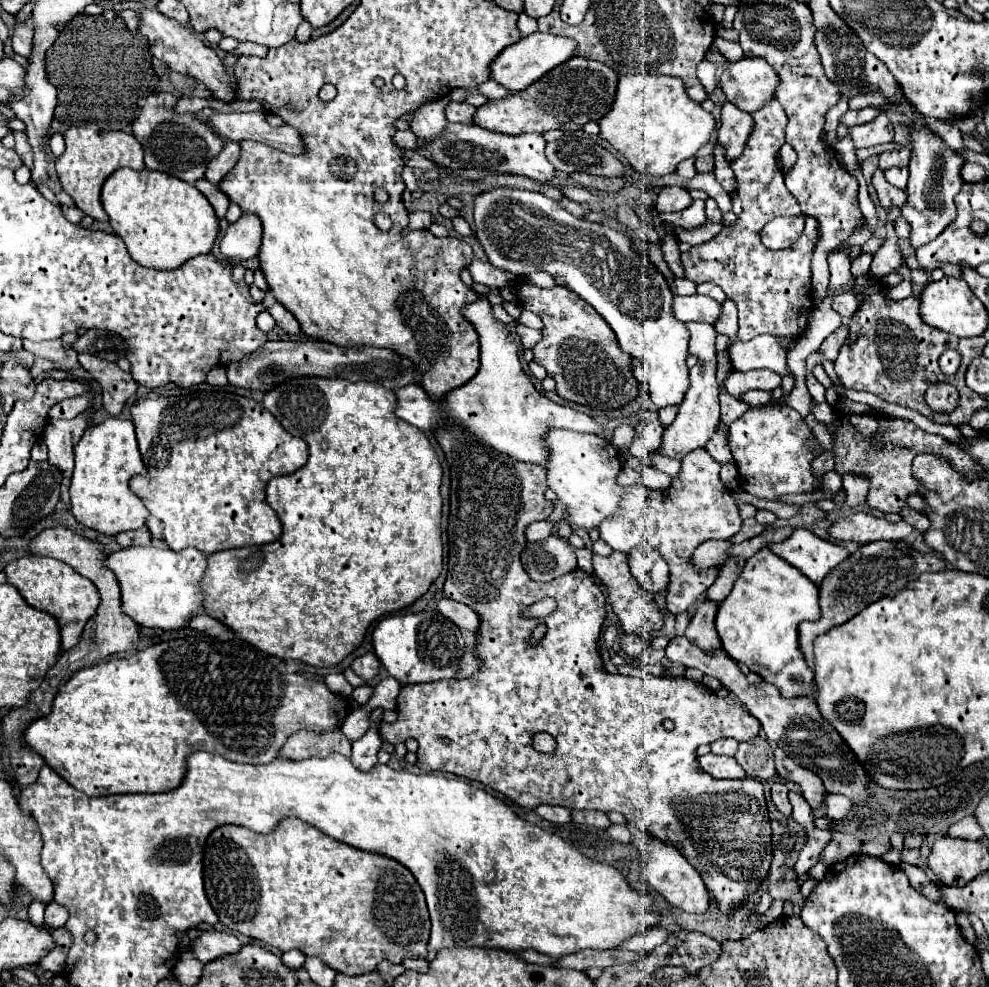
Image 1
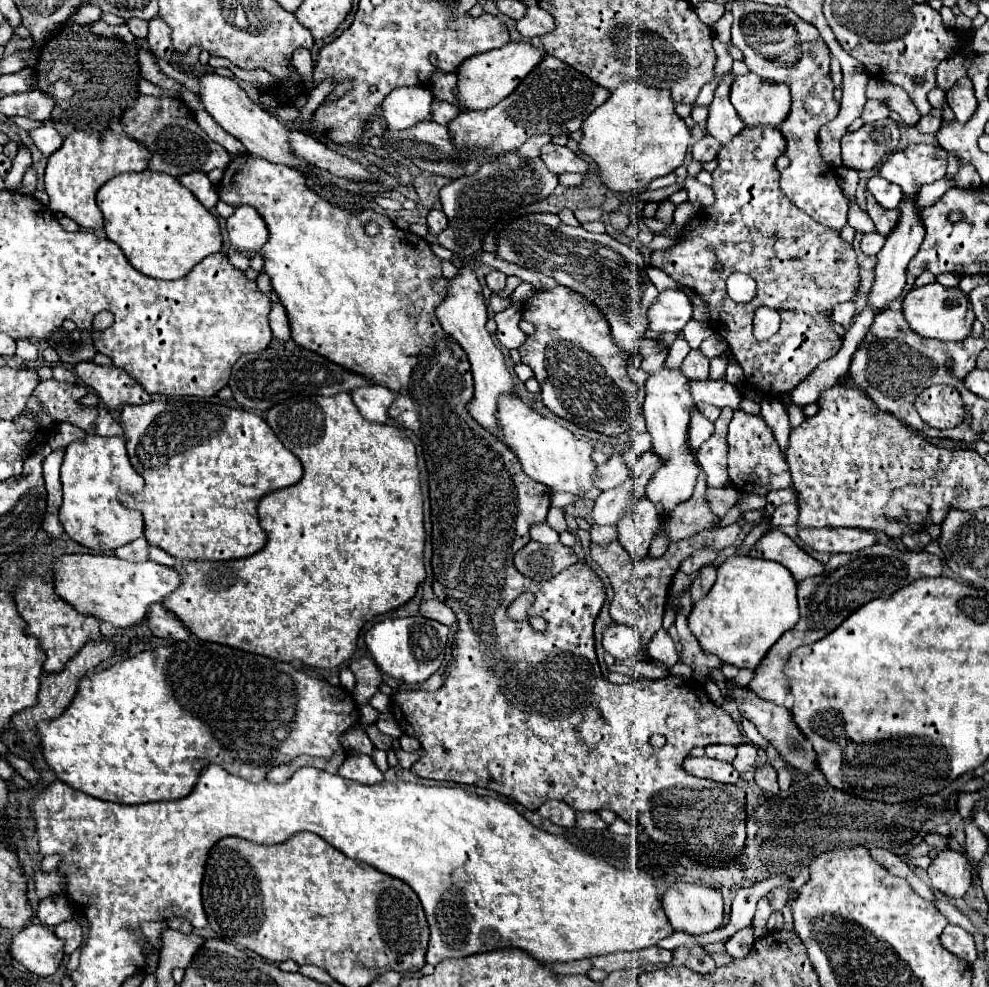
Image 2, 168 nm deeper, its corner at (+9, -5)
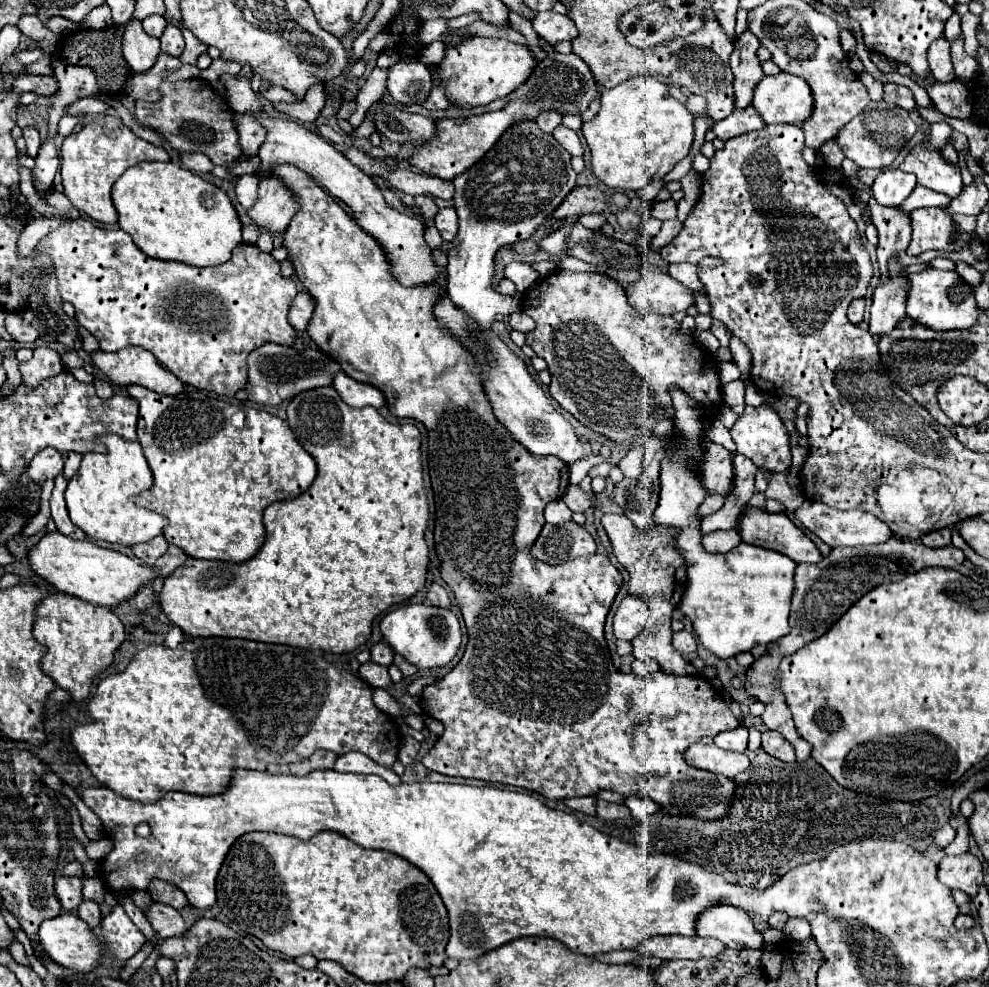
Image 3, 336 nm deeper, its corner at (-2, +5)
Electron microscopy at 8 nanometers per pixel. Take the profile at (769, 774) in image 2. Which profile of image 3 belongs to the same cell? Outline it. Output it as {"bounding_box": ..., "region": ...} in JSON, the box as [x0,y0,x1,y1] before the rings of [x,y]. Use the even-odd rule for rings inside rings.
{"bounding_box":[763,730,795,762],"region":[[[771,730],[763,732],[763,750],[783,762],[795,762],[793,746],[781,734],[775,734]]]}

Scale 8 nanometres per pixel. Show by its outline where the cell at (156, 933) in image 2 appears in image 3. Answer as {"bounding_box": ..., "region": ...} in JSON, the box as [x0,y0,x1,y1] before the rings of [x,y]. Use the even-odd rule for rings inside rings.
{"bounding_box":[130,890,153,911],"region":[[[138,890],[130,894],[131,899],[137,907],[145,911],[153,903],[150,894],[144,890]]]}

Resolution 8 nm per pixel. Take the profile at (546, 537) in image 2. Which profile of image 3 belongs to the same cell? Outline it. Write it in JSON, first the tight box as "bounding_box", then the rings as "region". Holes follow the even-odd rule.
{"bounding_box":[545,500,571,524],"region":[[[555,500],[555,502],[549,502],[547,508],[545,508],[545,520],[549,524],[561,524],[561,522],[569,522],[571,520],[571,510],[567,508],[565,502],[561,500]]]}

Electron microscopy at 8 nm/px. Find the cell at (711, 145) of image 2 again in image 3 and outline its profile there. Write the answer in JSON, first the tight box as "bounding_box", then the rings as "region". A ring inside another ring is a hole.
{"bounding_box":[713,106,765,140],"region":[[[749,106],[747,110],[733,110],[731,116],[727,116],[721,122],[715,122],[713,132],[717,138],[729,140],[729,138],[735,138],[745,132],[761,130],[763,126],[765,126],[765,122],[759,118],[759,114],[755,114],[755,108]]]}

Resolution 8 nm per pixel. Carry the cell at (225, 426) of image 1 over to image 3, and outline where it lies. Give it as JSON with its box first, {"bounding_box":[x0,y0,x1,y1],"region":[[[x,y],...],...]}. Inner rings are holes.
{"bounding_box":[127,384,317,564],"region":[[[131,384],[127,392],[141,406],[137,436],[155,478],[153,488],[135,496],[135,504],[167,516],[169,524],[163,530],[163,536],[169,544],[181,548],[191,558],[237,564],[253,558],[265,540],[263,510],[273,502],[291,500],[303,494],[313,484],[317,474],[315,460],[303,450],[291,428],[281,418],[265,410],[245,408],[247,422],[245,428],[239,430],[231,424],[231,416],[239,410],[239,406],[211,398],[211,394],[197,388],[177,396],[163,396]]]}

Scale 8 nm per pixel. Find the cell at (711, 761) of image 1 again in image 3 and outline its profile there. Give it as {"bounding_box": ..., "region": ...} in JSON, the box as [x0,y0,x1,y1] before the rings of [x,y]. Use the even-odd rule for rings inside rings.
{"bounding_box":[685,742,749,778],"region":[[[701,742],[687,748],[685,760],[693,768],[707,770],[707,772],[713,772],[713,774],[721,774],[721,776],[727,776],[727,778],[733,778],[733,776],[737,776],[737,774],[741,774],[749,768],[747,754],[721,750],[715,744],[705,746]]]}

